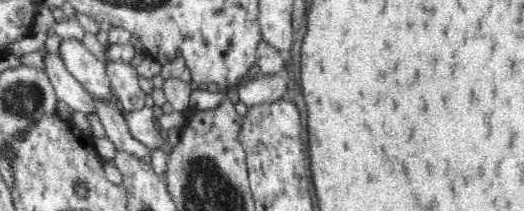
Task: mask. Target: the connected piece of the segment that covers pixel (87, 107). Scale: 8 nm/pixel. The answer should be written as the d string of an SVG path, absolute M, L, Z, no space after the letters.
M43 51L42 54L45 72L53 85L56 97L86 116L96 113L96 105L93 103L92 96L88 95L82 84L72 76L71 72L68 72L59 53L51 54L51 52Z

